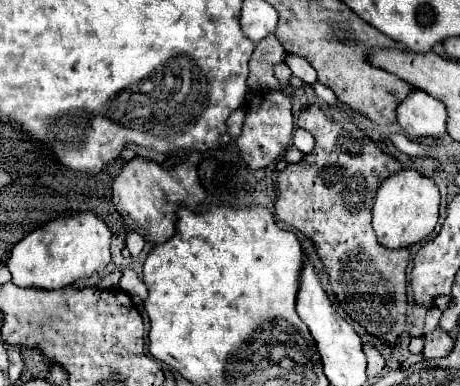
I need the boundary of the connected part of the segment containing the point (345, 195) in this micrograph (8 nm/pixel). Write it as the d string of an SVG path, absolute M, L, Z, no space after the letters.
M307 106L297 118L297 126L305 128L315 136L315 148L311 154L303 156L303 160L299 160L297 164L289 164L285 170L279 172L281 196L275 202L275 216L313 240L317 254L329 274L331 290L341 308L351 316L351 320L359 322L367 334L381 338L387 346L397 346L407 322L405 268L409 260L409 250L391 250L377 242L371 226L371 208L381 182L391 174L399 172L401 164L395 158L383 154L375 146L375 142L365 138L363 132L351 122L329 120L319 106Z

